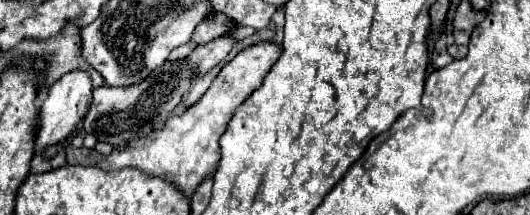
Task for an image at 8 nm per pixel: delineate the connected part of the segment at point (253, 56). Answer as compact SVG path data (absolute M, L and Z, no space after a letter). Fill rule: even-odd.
M260 42L254 44L242 52L238 52L214 78L212 86L206 90L206 94L192 104L184 114L170 116L164 124L164 128L150 132L148 136L140 140L132 140L124 148L114 148L108 156L104 156L98 166L102 170L122 170L126 166L138 168L150 176L166 178L168 182L176 184L180 190L184 190L186 196L192 196L196 186L216 168L216 162L220 160L220 146L218 140L224 134L230 118L234 116L236 108L256 90L262 86L262 80L266 72L272 68L272 64L280 58L282 48L272 42Z

